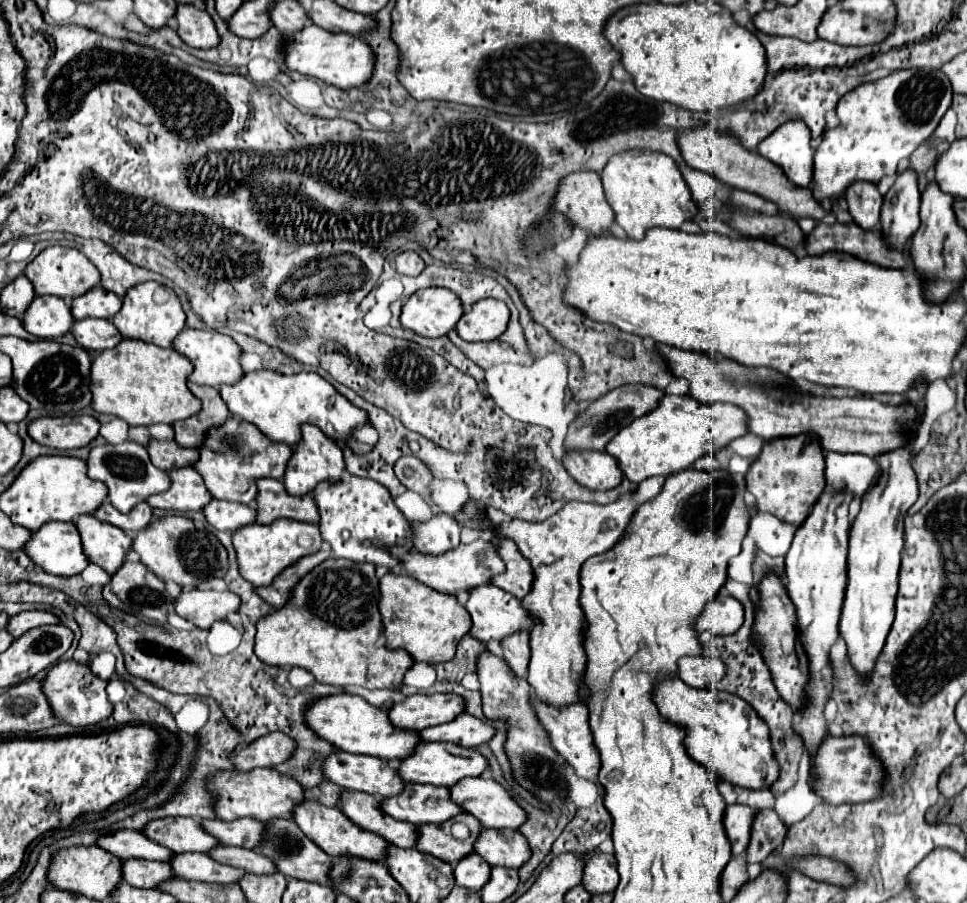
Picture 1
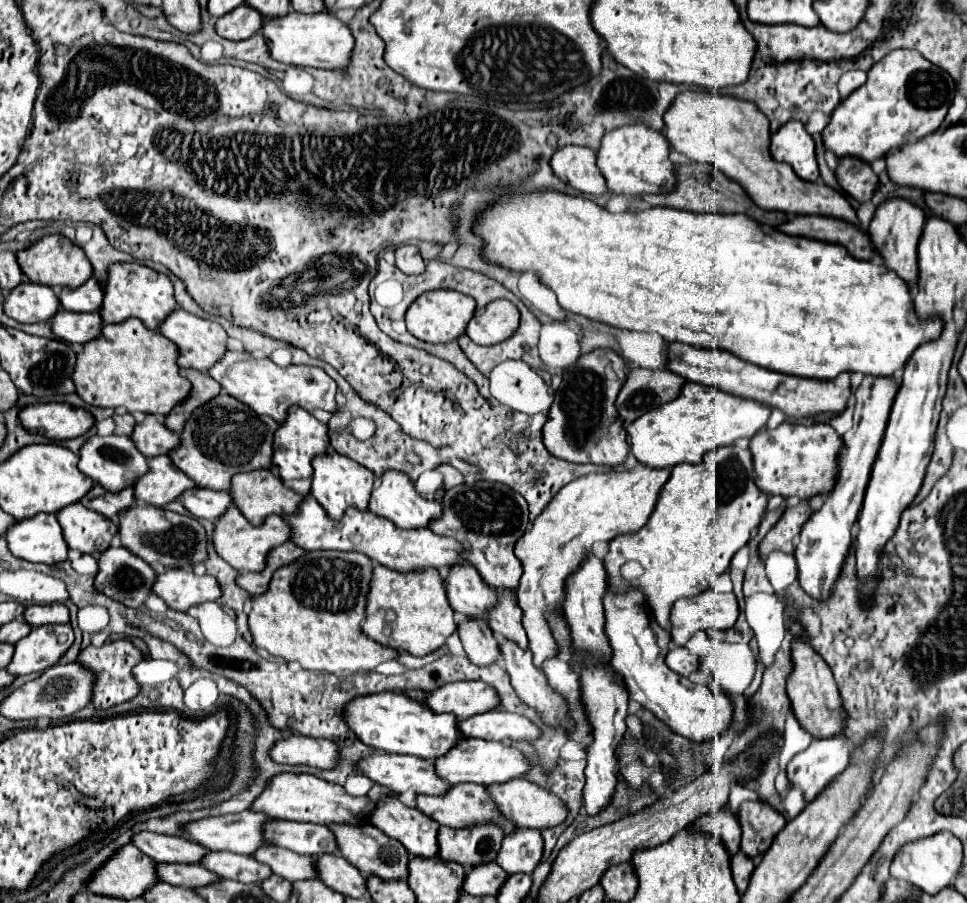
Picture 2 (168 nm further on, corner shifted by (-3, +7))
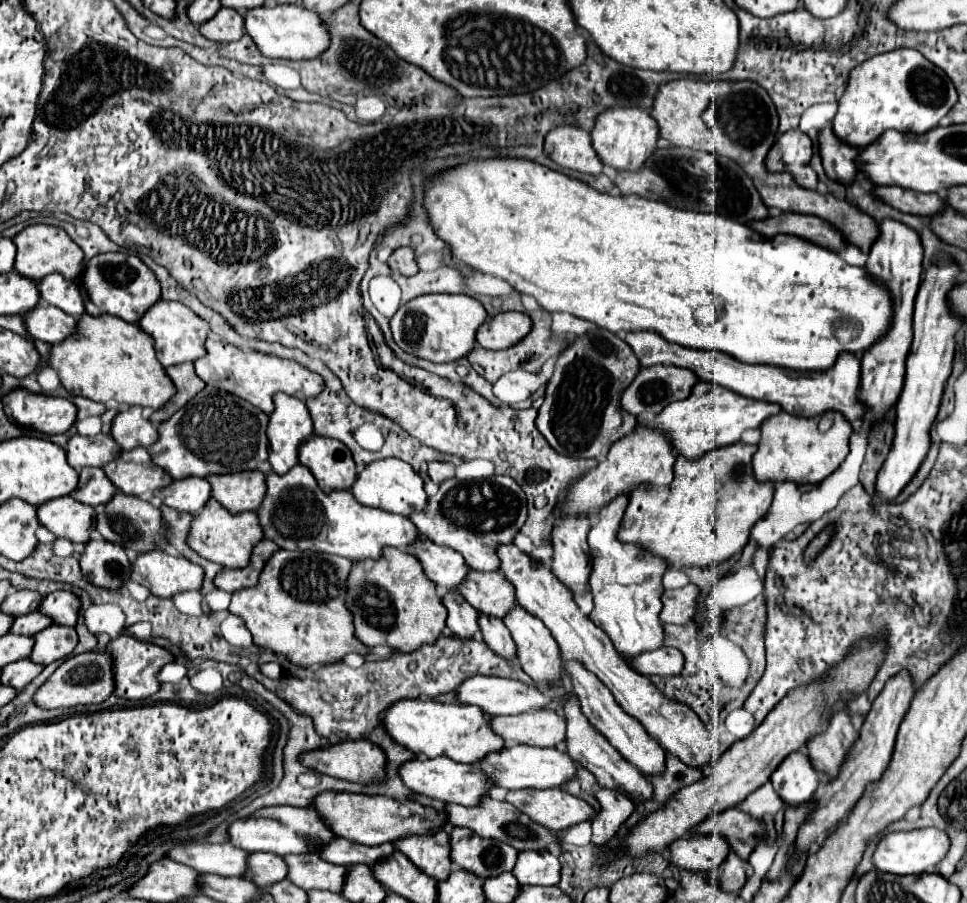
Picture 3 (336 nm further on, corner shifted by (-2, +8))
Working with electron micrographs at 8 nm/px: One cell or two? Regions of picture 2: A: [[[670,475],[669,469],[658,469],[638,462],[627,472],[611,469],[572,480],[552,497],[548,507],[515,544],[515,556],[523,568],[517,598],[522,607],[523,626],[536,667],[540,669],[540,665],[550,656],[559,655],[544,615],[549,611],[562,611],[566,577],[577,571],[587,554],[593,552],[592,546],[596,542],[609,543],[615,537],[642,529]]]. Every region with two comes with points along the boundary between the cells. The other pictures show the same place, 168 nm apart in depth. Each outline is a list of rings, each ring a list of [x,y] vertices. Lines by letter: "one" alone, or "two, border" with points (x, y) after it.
A: one

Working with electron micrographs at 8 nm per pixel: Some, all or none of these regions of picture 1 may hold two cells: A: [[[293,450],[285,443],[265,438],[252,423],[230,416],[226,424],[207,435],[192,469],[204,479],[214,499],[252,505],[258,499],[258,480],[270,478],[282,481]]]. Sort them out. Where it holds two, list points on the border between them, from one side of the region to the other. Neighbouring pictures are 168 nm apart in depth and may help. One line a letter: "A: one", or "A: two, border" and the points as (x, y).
A: one

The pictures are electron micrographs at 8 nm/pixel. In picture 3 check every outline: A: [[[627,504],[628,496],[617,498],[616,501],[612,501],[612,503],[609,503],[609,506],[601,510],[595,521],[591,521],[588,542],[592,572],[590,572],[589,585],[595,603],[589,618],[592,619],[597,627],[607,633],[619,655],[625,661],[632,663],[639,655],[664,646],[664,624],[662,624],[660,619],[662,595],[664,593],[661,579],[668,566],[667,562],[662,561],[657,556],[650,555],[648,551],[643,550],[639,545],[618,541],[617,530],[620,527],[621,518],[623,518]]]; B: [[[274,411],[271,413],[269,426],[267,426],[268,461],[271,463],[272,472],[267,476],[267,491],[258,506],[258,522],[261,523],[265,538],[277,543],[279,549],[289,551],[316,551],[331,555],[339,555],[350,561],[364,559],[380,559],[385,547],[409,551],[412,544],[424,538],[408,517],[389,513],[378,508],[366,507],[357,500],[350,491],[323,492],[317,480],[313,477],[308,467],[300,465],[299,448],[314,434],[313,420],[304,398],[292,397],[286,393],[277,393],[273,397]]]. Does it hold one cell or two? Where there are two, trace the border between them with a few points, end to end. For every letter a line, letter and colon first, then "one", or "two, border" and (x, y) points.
A: one
B: two, border (299, 464), (295, 464), (283, 474), (272, 472)

